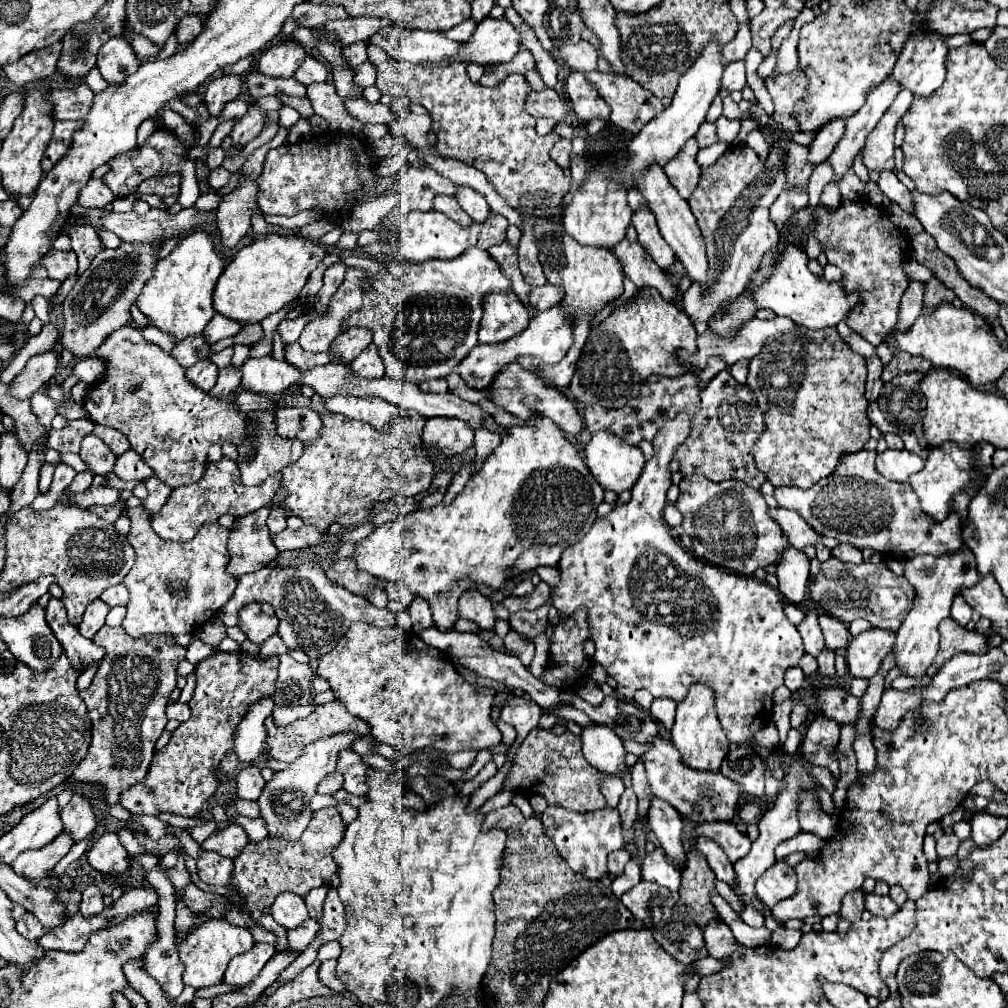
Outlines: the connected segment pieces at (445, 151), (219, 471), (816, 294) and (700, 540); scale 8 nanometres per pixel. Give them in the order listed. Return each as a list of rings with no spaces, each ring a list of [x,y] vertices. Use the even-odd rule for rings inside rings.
[[[369,45],[369,61],[377,69],[375,87],[381,93],[393,97],[405,95],[423,105],[431,119],[431,131],[437,133],[439,147],[437,153],[443,159],[463,161],[479,171],[483,171],[495,191],[507,199],[507,205],[521,211],[521,195],[531,195],[531,209],[537,209],[539,217],[557,219],[563,217],[563,195],[571,191],[571,179],[563,175],[551,157],[549,151],[553,143],[561,137],[549,133],[545,137],[535,133],[535,119],[523,111],[527,93],[531,93],[529,83],[523,75],[509,75],[499,87],[483,87],[473,83],[465,71],[463,63],[453,63],[441,69],[419,67],[415,63],[391,59],[381,47]],[[501,143],[501,147],[497,145]]]
[[[223,457],[217,463],[207,461],[205,473],[197,483],[173,489],[173,493],[171,493],[169,501],[163,505],[163,509],[153,515],[153,529],[159,537],[163,537],[167,541],[191,541],[203,523],[217,523],[217,519],[223,513],[229,513],[233,517],[243,517],[243,515],[249,515],[249,513],[257,511],[259,507],[263,507],[279,489],[279,485],[275,485],[279,481],[281,481],[281,473],[277,471],[275,475],[267,477],[261,485],[247,487],[239,479],[239,469],[237,469],[235,461],[231,461],[227,457]]]
[[[787,247],[779,263],[775,265],[771,277],[763,287],[755,289],[755,301],[763,309],[773,309],[775,315],[789,317],[791,321],[807,327],[807,329],[823,329],[823,327],[837,327],[845,317],[855,309],[855,305],[863,303],[861,295],[855,291],[851,295],[845,293],[841,283],[827,283],[823,277],[813,275],[807,269],[807,255],[801,247]]]
[[[705,475],[683,477],[679,489],[681,489],[681,495],[675,507],[683,515],[681,527],[691,537],[693,553],[699,559],[705,559],[711,565],[723,567],[727,571],[735,571],[739,575],[753,575],[755,569],[775,565],[779,561],[783,547],[787,547],[787,537],[783,535],[783,531],[779,531],[779,525],[767,515],[767,503],[761,491],[747,487],[745,483],[739,483],[737,479],[715,483],[715,481],[709,481]]]

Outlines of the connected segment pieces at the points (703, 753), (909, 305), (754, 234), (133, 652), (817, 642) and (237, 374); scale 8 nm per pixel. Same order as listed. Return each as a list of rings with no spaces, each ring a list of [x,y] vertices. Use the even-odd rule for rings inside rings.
[[[695,683],[683,701],[677,703],[677,717],[675,725],[671,729],[671,741],[683,755],[683,761],[699,771],[719,771],[727,751],[729,751],[729,741],[723,735],[723,727],[717,719],[715,711],[715,693],[711,687]]]
[[[909,283],[907,291],[903,293],[903,299],[899,303],[899,317],[897,317],[897,325],[893,327],[893,331],[887,335],[887,345],[893,353],[899,353],[899,349],[895,347],[895,335],[899,331],[909,331],[911,323],[915,323],[915,319],[921,313],[921,303],[923,303],[923,283]]]
[[[771,147],[765,163],[755,151],[727,149],[715,165],[701,171],[699,187],[691,195],[689,205],[705,239],[709,271],[707,285],[701,287],[693,281],[683,293],[683,311],[689,315],[691,323],[707,323],[725,303],[735,301],[749,285],[767,249],[779,243],[779,233],[769,221],[769,207],[783,191],[783,159],[785,157],[781,157],[781,151],[777,153],[775,147]]]
[[[105,625],[93,641],[101,645],[107,655],[99,665],[91,687],[81,693],[87,715],[93,721],[93,739],[71,781],[99,783],[105,801],[117,805],[121,793],[143,781],[151,767],[155,743],[167,725],[165,707],[169,693],[177,685],[177,665],[185,659],[185,647],[177,645],[169,633],[135,639],[129,637],[123,627],[109,625]]]
[[[809,611],[805,615],[805,619],[799,623],[799,633],[803,637],[803,645],[805,645],[805,651],[813,657],[819,655],[819,651],[825,647],[825,641],[823,641],[823,633],[821,633],[821,627],[817,623],[817,613],[815,611]]]
[[[229,365],[225,369],[219,369],[219,379],[217,379],[215,387],[209,391],[209,395],[225,399],[225,397],[233,395],[239,385],[241,385],[241,371],[237,367]]]

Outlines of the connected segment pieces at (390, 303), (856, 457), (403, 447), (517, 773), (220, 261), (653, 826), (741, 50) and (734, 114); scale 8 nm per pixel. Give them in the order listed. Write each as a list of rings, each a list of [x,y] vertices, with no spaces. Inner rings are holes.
[[[471,247],[463,255],[441,261],[431,259],[423,263],[407,263],[407,261],[395,261],[393,257],[383,257],[389,271],[385,275],[373,275],[363,269],[349,267],[343,285],[337,289],[337,293],[331,297],[329,313],[325,317],[317,317],[309,321],[301,333],[299,345],[305,351],[319,353],[329,351],[333,339],[339,333],[339,327],[343,321],[347,321],[349,327],[367,327],[373,331],[373,343],[377,345],[377,351],[385,363],[385,375],[399,381],[409,383],[423,383],[427,379],[441,379],[447,377],[477,345],[477,331],[479,331],[479,319],[481,319],[481,301],[491,291],[507,291],[511,289],[511,281],[501,273],[499,265],[491,259],[491,255],[483,249]],[[363,277],[371,279],[371,289],[363,291],[359,289],[359,283]]]
[[[865,449],[843,455],[843,459],[839,459],[839,467],[823,479],[823,483],[817,483],[807,491],[799,487],[777,487],[773,497],[779,507],[797,511],[817,533],[837,541],[849,541],[857,549],[871,547],[887,559],[907,561],[921,553],[939,557],[963,547],[957,515],[951,513],[941,523],[923,519],[909,485],[883,479],[883,475],[875,471],[875,453]]]
[[[399,411],[401,413],[391,417],[391,423],[381,431],[337,413],[319,413],[323,423],[319,439],[305,441],[303,455],[283,469],[281,485],[289,491],[283,505],[291,509],[293,515],[301,517],[305,525],[315,525],[325,533],[335,522],[345,527],[359,525],[367,519],[377,501],[387,501],[401,493],[405,481],[401,469],[405,461],[413,457],[413,449],[421,443],[425,417],[417,411]]]
[[[535,727],[515,751],[511,769],[503,783],[503,791],[523,793],[523,795],[537,793],[543,795],[549,805],[559,805],[567,811],[587,813],[603,809],[607,805],[603,793],[599,791],[599,781],[603,777],[607,775],[597,771],[585,761],[581,753],[581,739],[577,735],[569,731],[555,735],[549,729]]]
[[[205,231],[191,233],[171,251],[169,257],[155,265],[153,277],[145,283],[141,295],[137,297],[137,307],[147,317],[149,325],[163,333],[171,333],[175,341],[199,335],[215,315],[211,297],[223,269],[225,259],[221,253],[215,253],[213,237]]]
[[[653,797],[651,807],[649,807],[649,817],[647,817],[647,825],[651,831],[655,831],[663,851],[671,857],[671,861],[675,863],[675,867],[679,871],[683,871],[687,867],[687,857],[685,857],[685,849],[681,843],[681,815],[669,805],[663,803],[663,799]]]
[[[741,25],[735,39],[731,43],[727,43],[721,51],[721,59],[723,59],[723,65],[731,63],[731,61],[743,61],[745,55],[749,53],[751,49],[751,33],[749,33],[749,27],[747,25]]]
[[[727,96],[723,99],[723,116],[728,119],[744,120],[750,117],[750,112],[741,112],[739,106],[732,98]]]

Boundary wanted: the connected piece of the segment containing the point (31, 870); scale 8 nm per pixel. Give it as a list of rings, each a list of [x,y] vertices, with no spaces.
[[[63,831],[57,835],[57,839],[53,839],[49,845],[41,847],[41,849],[27,849],[23,851],[15,863],[13,869],[23,875],[23,877],[35,877],[41,879],[45,877],[45,873],[49,869],[53,869],[73,847],[73,837]]]

